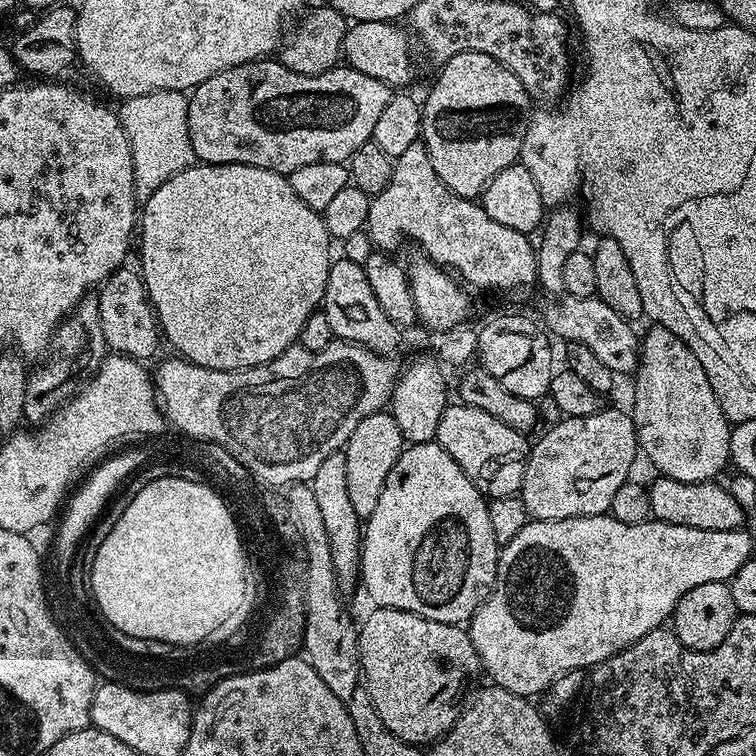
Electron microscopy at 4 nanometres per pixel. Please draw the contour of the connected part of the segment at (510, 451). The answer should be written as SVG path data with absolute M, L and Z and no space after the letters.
M452 402L442 414L442 422L438 422L435 443L440 444L442 450L446 450L446 454L450 454L450 458L454 458L454 462L458 462L458 466L464 471L466 478L470 478L470 482L474 482L478 491L483 492L485 497L491 498L515 496L519 493L522 478L526 474L526 462L530 451L530 440L528 439L529 437L525 433L506 426L506 422L498 422L498 418L493 418L491 414L486 414L486 410L478 410L459 402Z

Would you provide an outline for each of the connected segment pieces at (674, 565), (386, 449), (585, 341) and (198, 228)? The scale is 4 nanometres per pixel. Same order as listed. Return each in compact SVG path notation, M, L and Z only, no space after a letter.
M611 514L603 516L579 516L578 518L562 518L561 520L529 519L522 531L509 544L500 548L500 561L496 571L496 585L485 604L481 604L470 621L470 635L474 642L474 650L478 650L483 671L492 675L491 683L498 688L505 688L519 696L536 698L536 695L547 693L557 676L565 676L567 672L591 670L614 654L626 650L638 638L650 634L661 627L675 613L680 599L694 586L706 586L706 582L731 581L738 570L750 559L753 559L752 536L744 532L743 527L734 530L694 530L690 526L674 526L664 524L655 518L643 524L627 524L618 522Z
M391 411L375 412L370 418L362 418L354 434L350 434L348 443L342 451L346 458L346 486L350 486L350 502L362 518L374 514L382 486L386 486L386 477L394 470L394 462L403 454L406 441L398 422L394 422Z
M565 294L553 299L549 304L552 305L545 310L543 323L553 337L561 336L564 342L586 346L586 350L593 352L612 373L635 373L640 363L640 338L638 332L636 336L631 321L615 313L597 295L590 298L574 298Z
M197 162L191 168L174 174L154 194L146 197L142 204L142 215L138 220L138 248L140 244L140 264L138 271L144 277L144 289L148 291L148 300L156 314L160 330L165 341L177 348L179 355L191 364L197 364L210 370L223 372L241 372L244 368L262 366L278 358L285 350L293 347L300 339L302 326L323 305L324 291L328 271L332 269L334 253L324 218L315 212L302 198L294 196L294 186L287 178L278 178L274 170L249 164L206 164Z

